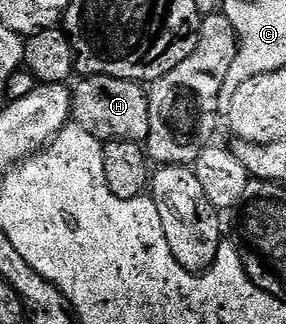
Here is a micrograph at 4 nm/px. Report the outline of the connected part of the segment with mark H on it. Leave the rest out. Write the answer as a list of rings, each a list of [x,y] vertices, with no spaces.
[[[87,76],[73,86],[71,115],[74,125],[85,128],[94,138],[108,142],[146,143],[149,136],[148,91],[140,83],[113,76]]]

